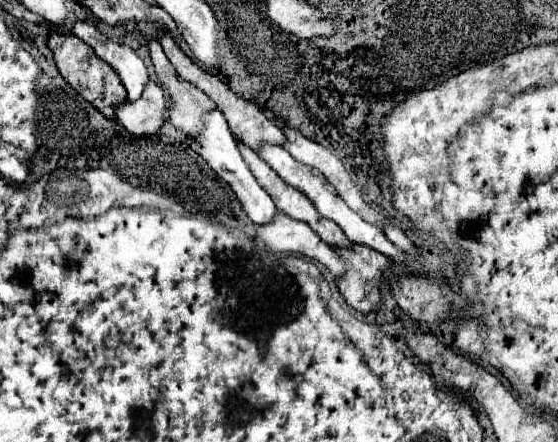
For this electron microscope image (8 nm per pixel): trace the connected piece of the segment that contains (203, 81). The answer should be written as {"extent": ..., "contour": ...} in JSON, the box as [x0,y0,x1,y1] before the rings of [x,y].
{"extent":[158,33,284,151],"contour":[[[160,33],[160,39],[158,39],[158,41],[160,41],[160,45],[164,47],[164,53],[166,53],[166,57],[170,59],[170,63],[174,65],[174,69],[178,71],[178,75],[180,75],[182,79],[190,81],[192,85],[196,85],[198,89],[202,89],[202,91],[216,103],[216,107],[224,113],[224,117],[226,117],[232,133],[234,133],[244,145],[248,145],[248,147],[252,147],[252,149],[256,151],[264,141],[274,143],[274,145],[282,145],[282,143],[284,143],[284,133],[282,133],[280,129],[276,129],[276,125],[274,125],[270,119],[266,119],[266,117],[262,115],[262,111],[260,111],[254,103],[250,103],[250,101],[246,101],[244,97],[232,93],[232,89],[230,89],[218,75],[214,75],[214,73],[204,71],[202,67],[198,67],[198,65],[178,47],[178,43],[176,43],[172,37],[168,37],[168,33]]]}

